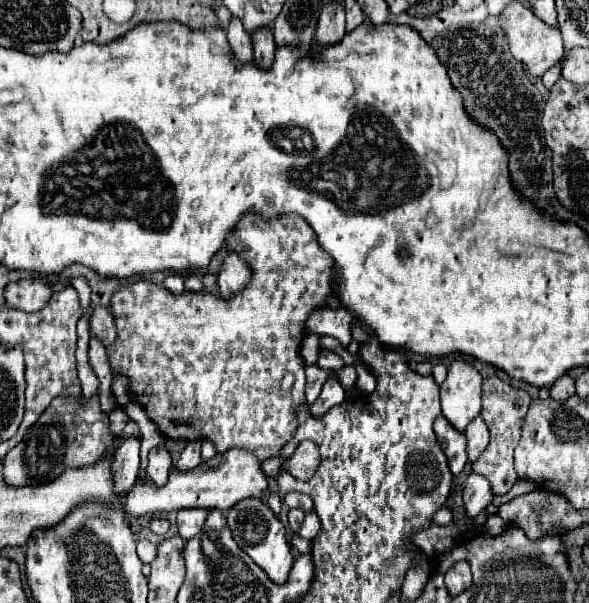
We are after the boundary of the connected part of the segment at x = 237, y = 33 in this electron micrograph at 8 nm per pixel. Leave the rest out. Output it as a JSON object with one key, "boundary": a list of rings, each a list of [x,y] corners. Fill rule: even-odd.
{"boundary":[[[232,17],[230,25],[228,25],[228,41],[230,41],[234,57],[240,63],[250,63],[254,59],[250,33],[246,33],[246,29],[242,29],[242,21],[238,21],[238,17]]]}

